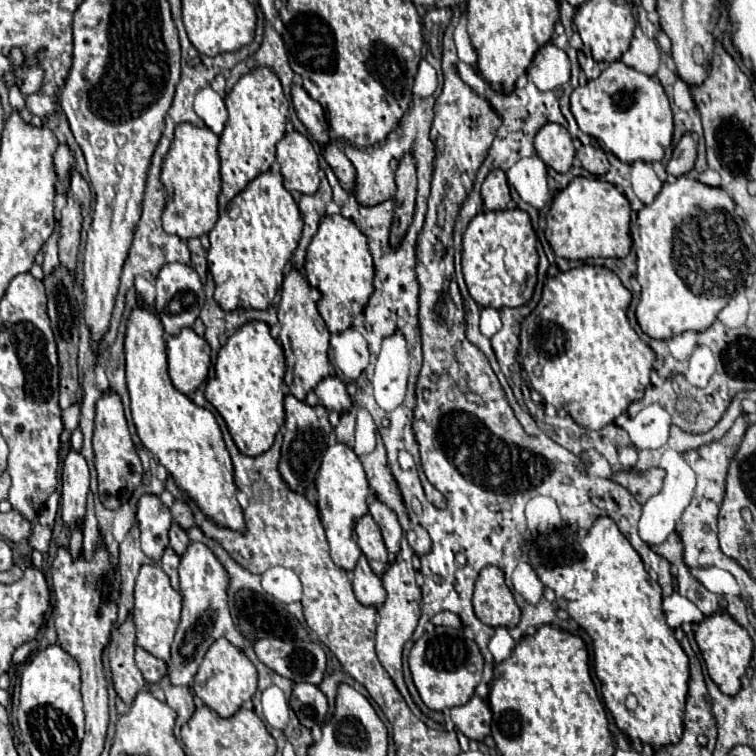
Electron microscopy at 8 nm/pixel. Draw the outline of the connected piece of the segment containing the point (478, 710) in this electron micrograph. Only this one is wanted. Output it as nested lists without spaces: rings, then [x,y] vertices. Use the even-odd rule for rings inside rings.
[[[474,695],[466,705],[452,707],[450,719],[454,721],[456,729],[462,731],[468,739],[482,741],[486,735],[490,735],[492,711],[488,703],[478,695]]]

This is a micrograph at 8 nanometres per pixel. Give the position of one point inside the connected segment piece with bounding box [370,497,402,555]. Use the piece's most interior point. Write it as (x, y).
(386, 518)

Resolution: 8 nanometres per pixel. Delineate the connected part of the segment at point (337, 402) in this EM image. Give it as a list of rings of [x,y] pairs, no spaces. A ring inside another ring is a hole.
[[[336,375],[332,377],[326,377],[318,383],[318,387],[314,389],[320,403],[326,407],[326,409],[336,409],[338,413],[344,413],[350,409],[352,405],[352,399],[346,391],[346,385],[342,379],[338,379]]]

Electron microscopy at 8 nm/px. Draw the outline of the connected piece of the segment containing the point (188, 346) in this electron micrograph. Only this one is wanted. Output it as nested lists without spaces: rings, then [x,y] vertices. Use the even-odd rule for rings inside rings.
[[[184,327],[178,335],[168,339],[168,373],[176,389],[192,393],[206,381],[210,369],[210,345],[196,335],[192,327]]]

